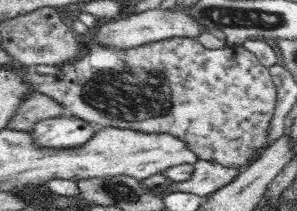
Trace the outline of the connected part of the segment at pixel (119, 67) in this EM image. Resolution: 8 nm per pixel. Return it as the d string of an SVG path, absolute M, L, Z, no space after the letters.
M175 37L170 39L161 38L157 42L147 42L129 48L105 47L104 45L90 44L86 46L83 53L84 55L81 56L77 62L65 64L60 67L59 76L44 76L40 73L36 73L32 68L27 68L28 71L24 72L24 79L28 80L39 93L50 96L53 100L60 102L67 109L68 115L86 120L98 128L117 127L119 129L129 129L144 133L170 134L185 142L187 149L193 151L193 153L199 157L199 161L213 161L225 167L229 167L229 169L237 169L239 172L245 170L253 161L257 160L257 156L260 157L264 153L264 150L273 144L273 140L268 140L268 132L269 123L272 121L276 107L277 89L273 79L271 79L269 69L262 66L252 52L245 49L243 45L230 45L219 49L207 49L203 47L197 39Z

